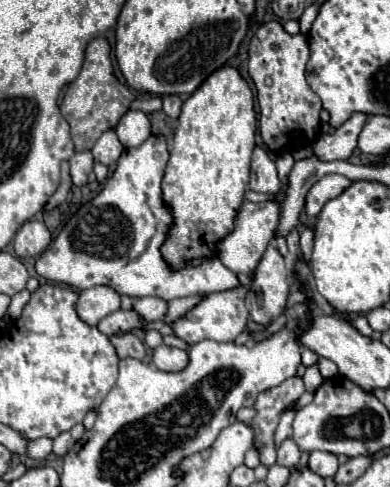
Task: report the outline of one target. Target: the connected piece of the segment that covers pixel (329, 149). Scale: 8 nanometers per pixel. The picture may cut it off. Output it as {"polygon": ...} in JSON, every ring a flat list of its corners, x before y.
{"polygon":[[351,115,351,119,343,123,343,127,339,127,335,133,331,135,323,133,319,141,313,145,315,157,321,161,337,161,337,159,347,161,357,147,357,137,365,121,367,115]]}

